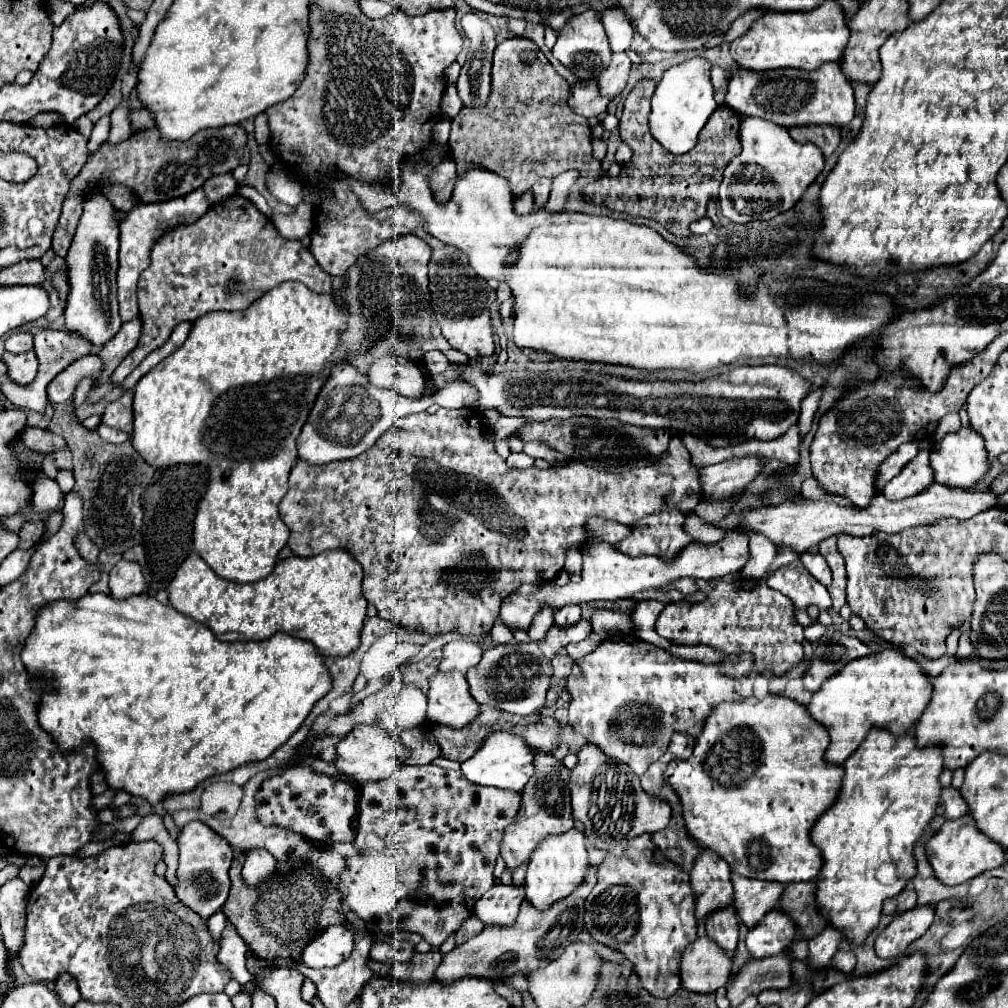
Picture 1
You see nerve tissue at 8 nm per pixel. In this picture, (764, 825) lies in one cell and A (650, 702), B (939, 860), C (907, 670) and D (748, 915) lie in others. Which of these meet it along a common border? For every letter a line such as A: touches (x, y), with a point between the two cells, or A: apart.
A: touches (709, 713)
B: apart
C: touches (827, 734)
D: touches (758, 878)

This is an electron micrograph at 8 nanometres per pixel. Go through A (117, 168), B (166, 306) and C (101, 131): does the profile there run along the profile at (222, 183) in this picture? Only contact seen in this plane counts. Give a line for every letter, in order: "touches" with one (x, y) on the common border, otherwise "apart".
A: touches (215, 175)
B: touches (224, 200)
C: apart

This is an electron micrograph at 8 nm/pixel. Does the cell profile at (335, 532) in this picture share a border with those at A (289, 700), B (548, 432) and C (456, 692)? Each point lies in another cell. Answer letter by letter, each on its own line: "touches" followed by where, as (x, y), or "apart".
A: apart
B: touches (625, 471)
C: apart

